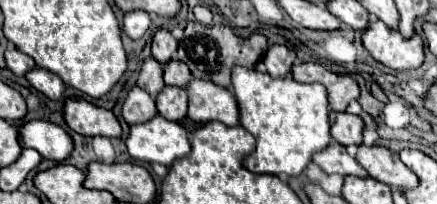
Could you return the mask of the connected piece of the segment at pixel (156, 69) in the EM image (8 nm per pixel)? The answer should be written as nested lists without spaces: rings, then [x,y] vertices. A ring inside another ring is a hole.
[[[148,56],[142,62],[140,74],[138,74],[138,82],[136,82],[142,90],[146,90],[150,96],[156,96],[162,88],[164,88],[164,80],[162,80],[162,64],[158,64],[152,56]]]

